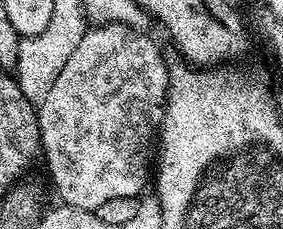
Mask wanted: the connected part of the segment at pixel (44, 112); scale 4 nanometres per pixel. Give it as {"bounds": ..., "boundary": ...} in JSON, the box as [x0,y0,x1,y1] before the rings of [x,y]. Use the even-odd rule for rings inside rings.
{"bounds":[37,24,170,212],"boundary":[[[100,24],[97,26],[87,27],[84,38],[80,38],[80,46],[76,46],[76,50],[72,50],[72,58],[68,58],[68,62],[64,62],[64,70],[60,70],[60,74],[56,74],[56,82],[52,82],[52,90],[48,90],[48,98],[44,98],[44,102],[37,105],[38,125],[40,126],[40,134],[42,135],[42,156],[44,157],[44,161],[46,160],[47,170],[50,171],[51,181],[49,180],[49,183],[52,185],[52,188],[52,183],[54,183],[54,188],[56,191],[58,191],[58,196],[60,198],[59,201],[61,201],[62,204],[67,204],[73,208],[79,208],[85,212],[93,212],[97,210],[97,208],[99,208],[103,202],[109,202],[111,198],[128,198],[129,196],[141,197],[143,195],[142,191],[144,191],[146,188],[146,180],[142,176],[148,175],[149,172],[151,175],[152,172],[152,148],[150,152],[150,143],[152,143],[153,140],[155,143],[156,133],[159,131],[164,115],[164,109],[166,107],[166,94],[170,90],[170,68],[168,67],[168,63],[166,64],[165,58],[162,57],[161,50],[158,49],[157,46],[145,36],[146,34],[147,33],[145,31],[137,28],[129,28],[123,24]]]}

